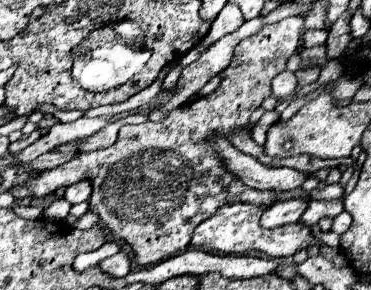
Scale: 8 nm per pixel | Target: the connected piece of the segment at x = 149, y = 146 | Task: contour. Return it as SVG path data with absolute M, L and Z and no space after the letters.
M284 18L276 24L270 24L262 28L258 34L242 40L236 50L230 66L222 72L220 86L202 98L196 98L176 110L172 110L162 122L144 122L138 126L122 126L118 140L108 146L94 152L78 152L72 160L36 174L24 184L18 184L18 188L28 188L34 196L44 198L52 194L57 188L68 187L76 184L76 180L92 180L92 196L90 196L90 212L98 214L102 224L110 230L110 234L118 240L124 240L132 252L134 260L140 268L154 266L178 252L182 252L192 238L194 228L212 214L218 212L224 204L232 202L248 202L248 204L260 204L260 206L272 206L278 198L274 191L260 191L248 188L238 176L234 176L226 166L220 154L216 152L216 140L230 138L232 134L240 130L250 130L250 114L256 110L264 98L268 98L270 82L276 74L284 72L286 60L300 48L300 30L304 28L302 18Z

